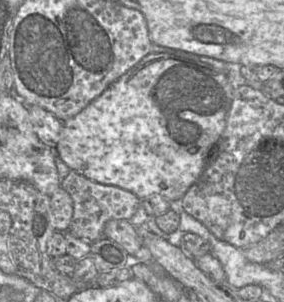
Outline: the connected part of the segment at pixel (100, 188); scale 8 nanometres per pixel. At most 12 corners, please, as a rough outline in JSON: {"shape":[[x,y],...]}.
{"shape":[[74,171],[60,188],[73,201],[68,232],[90,243],[109,220],[130,220],[141,200]]}

